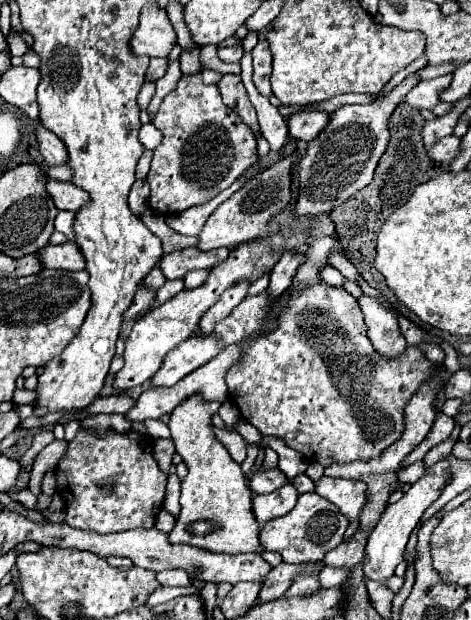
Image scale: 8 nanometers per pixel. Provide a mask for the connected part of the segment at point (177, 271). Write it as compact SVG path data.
M181 248L171 254L163 254L159 266L167 280L185 278L185 274L193 268L211 268L219 260L223 260L223 250L207 250L201 252L199 248Z

